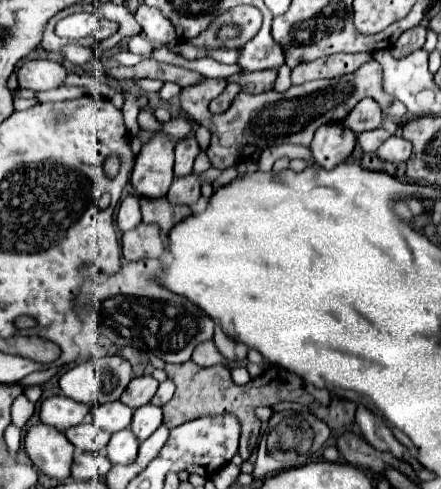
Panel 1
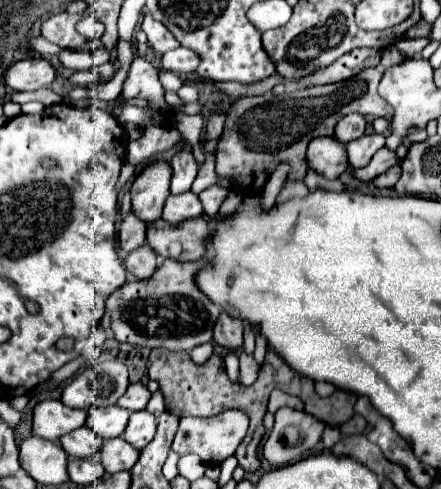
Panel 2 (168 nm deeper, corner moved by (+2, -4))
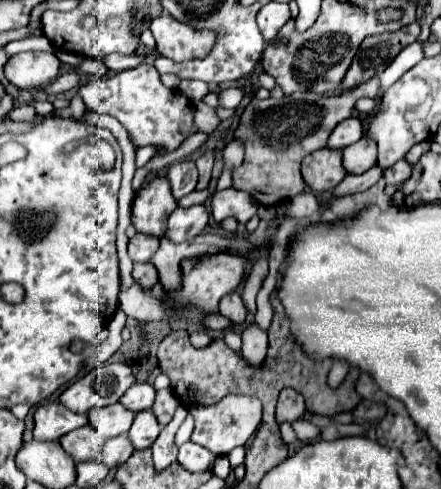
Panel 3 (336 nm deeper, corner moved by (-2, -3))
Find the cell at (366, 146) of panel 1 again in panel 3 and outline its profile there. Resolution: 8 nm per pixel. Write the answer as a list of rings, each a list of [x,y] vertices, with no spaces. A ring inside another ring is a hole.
[[[362,138],[356,144],[342,150],[342,166],[346,174],[362,174],[376,164],[376,144]]]

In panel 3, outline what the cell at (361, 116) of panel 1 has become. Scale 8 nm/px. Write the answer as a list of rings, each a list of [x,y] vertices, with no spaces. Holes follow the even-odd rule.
[[[348,118],[344,122],[340,122],[334,132],[328,138],[328,148],[332,150],[344,150],[346,146],[358,142],[364,136],[364,128],[362,122],[358,118]]]

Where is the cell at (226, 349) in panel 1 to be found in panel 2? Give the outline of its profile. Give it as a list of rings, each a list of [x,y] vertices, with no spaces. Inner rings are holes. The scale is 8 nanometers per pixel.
[[[222,311],[214,327],[214,343],[228,351],[238,351],[242,347],[242,323]]]

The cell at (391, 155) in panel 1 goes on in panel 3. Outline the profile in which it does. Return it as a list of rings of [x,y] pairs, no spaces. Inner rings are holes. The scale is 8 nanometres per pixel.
[[[370,168],[368,172],[360,174],[360,176],[346,176],[334,190],[332,194],[334,196],[346,196],[346,194],[358,194],[358,192],[364,192],[368,190],[370,186],[374,186],[380,178],[382,178],[382,168]]]

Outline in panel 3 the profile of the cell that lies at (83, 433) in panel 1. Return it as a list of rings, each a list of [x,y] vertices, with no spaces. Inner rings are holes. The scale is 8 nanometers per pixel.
[[[90,424],[78,428],[76,432],[68,432],[68,436],[62,436],[58,442],[64,448],[64,452],[72,456],[74,462],[100,460],[100,452],[104,446],[104,438]]]

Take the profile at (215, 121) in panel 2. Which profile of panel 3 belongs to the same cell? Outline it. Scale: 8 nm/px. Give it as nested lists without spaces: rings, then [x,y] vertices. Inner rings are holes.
[[[208,150],[200,160],[196,160],[196,166],[198,166],[198,172],[200,172],[200,180],[198,180],[196,190],[208,188],[208,184],[210,184],[210,174],[212,174],[212,164],[214,164],[214,154],[212,154],[210,150]]]

